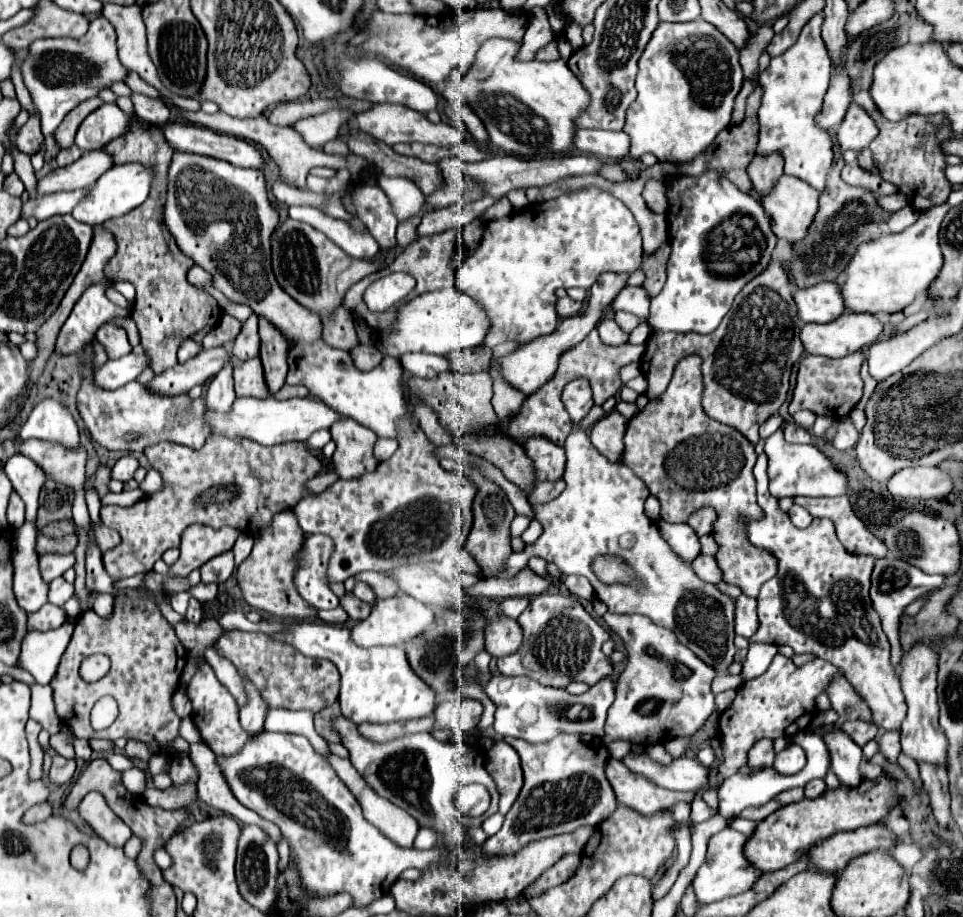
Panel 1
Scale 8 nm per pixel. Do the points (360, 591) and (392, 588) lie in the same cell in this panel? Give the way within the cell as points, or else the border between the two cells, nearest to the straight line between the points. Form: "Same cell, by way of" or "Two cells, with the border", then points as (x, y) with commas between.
Two cells, with the border (357, 582), (365, 581), (366, 583), (368, 583), (368, 585), (371, 585), (377, 598)

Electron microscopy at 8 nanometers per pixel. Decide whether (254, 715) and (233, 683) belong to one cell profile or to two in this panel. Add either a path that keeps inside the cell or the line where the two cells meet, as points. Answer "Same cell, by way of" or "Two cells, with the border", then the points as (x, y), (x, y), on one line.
Two cells, with the border (239, 708), (244, 707), (244, 705), (246, 705), (246, 703), (248, 702), (248, 696), (246, 690), (244, 689), (243, 680)

